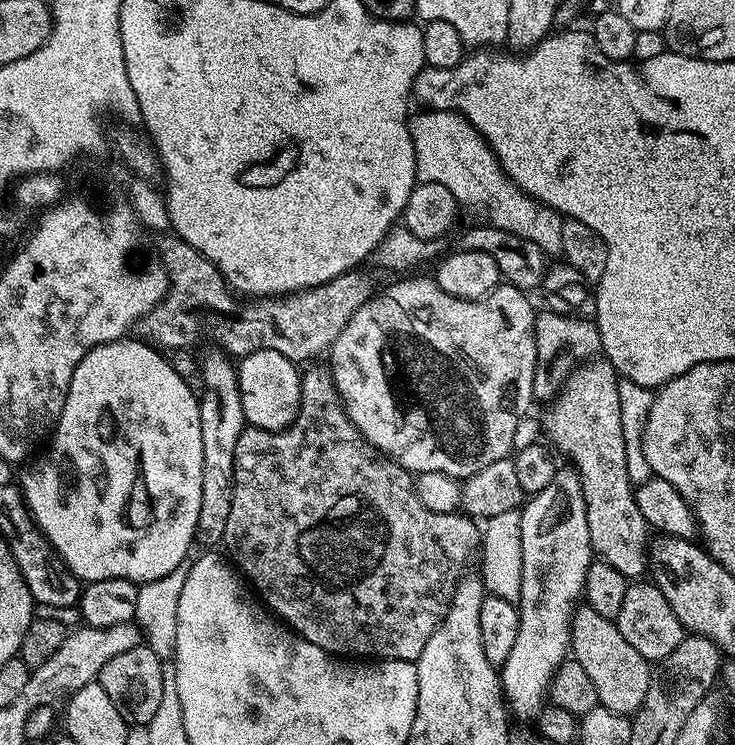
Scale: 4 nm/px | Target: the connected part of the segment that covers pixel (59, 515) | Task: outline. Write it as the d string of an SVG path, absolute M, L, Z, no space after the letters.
M135 338L115 340L109 344L91 348L82 358L82 362L78 362L78 366L72 371L60 418L56 421L54 431L51 433L53 436L48 444L48 452L42 453L40 457L37 455L27 465L29 468L21 474L20 480L18 479L20 495L23 496L24 503L28 505L28 513L36 521L40 533L52 543L52 549L81 582L118 577L137 584L157 580L165 574L170 574L180 561L187 559L188 550L191 544L194 544L199 507L202 504L200 401L197 393L192 393L191 386L168 365L168 360L164 356L167 355L161 354L149 344Z

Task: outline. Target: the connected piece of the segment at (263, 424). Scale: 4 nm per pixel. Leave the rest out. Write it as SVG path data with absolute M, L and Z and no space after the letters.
M254 350L239 357L236 376L245 421L251 427L271 432L290 427L300 409L301 375L294 361L278 354L278 350Z

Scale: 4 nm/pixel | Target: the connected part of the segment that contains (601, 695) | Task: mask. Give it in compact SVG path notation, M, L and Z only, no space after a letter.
M589 604L579 605L573 612L571 640L572 658L583 666L593 682L599 705L620 715L635 715L652 680L651 663L622 637L611 617L598 614Z

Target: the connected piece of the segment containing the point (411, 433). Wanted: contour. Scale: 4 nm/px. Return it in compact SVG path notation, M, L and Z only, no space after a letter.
M414 274L410 280L398 280L389 288L381 287L365 304L354 310L354 318L346 322L346 330L338 334L330 349L332 364L330 371L337 394L344 401L344 408L365 440L378 452L396 461L405 470L413 474L421 472L437 472L457 478L467 478L478 474L478 470L486 470L490 462L509 459L508 451L514 448L514 433L518 422L529 415L531 404L534 404L534 366L536 365L536 342L534 326L536 325L537 309L532 309L528 301L529 293L522 288L516 288L507 282L496 285L490 295L483 300L463 300L446 294L435 282L435 279Z

